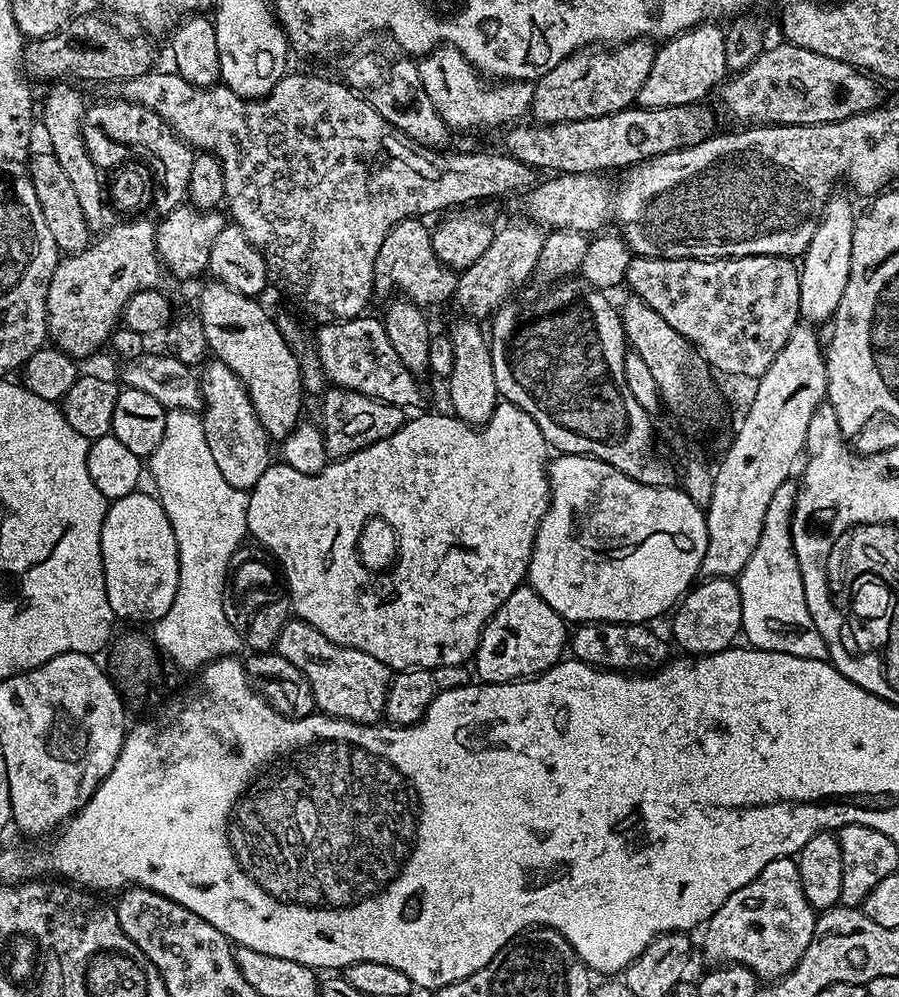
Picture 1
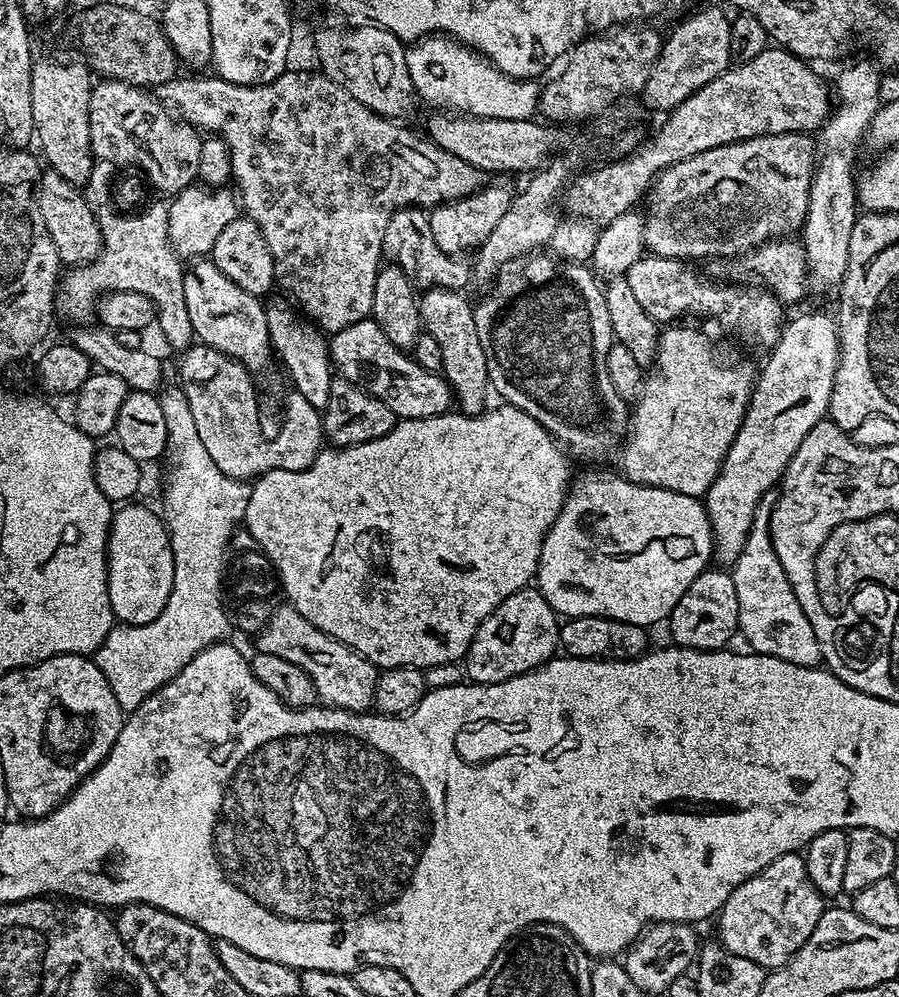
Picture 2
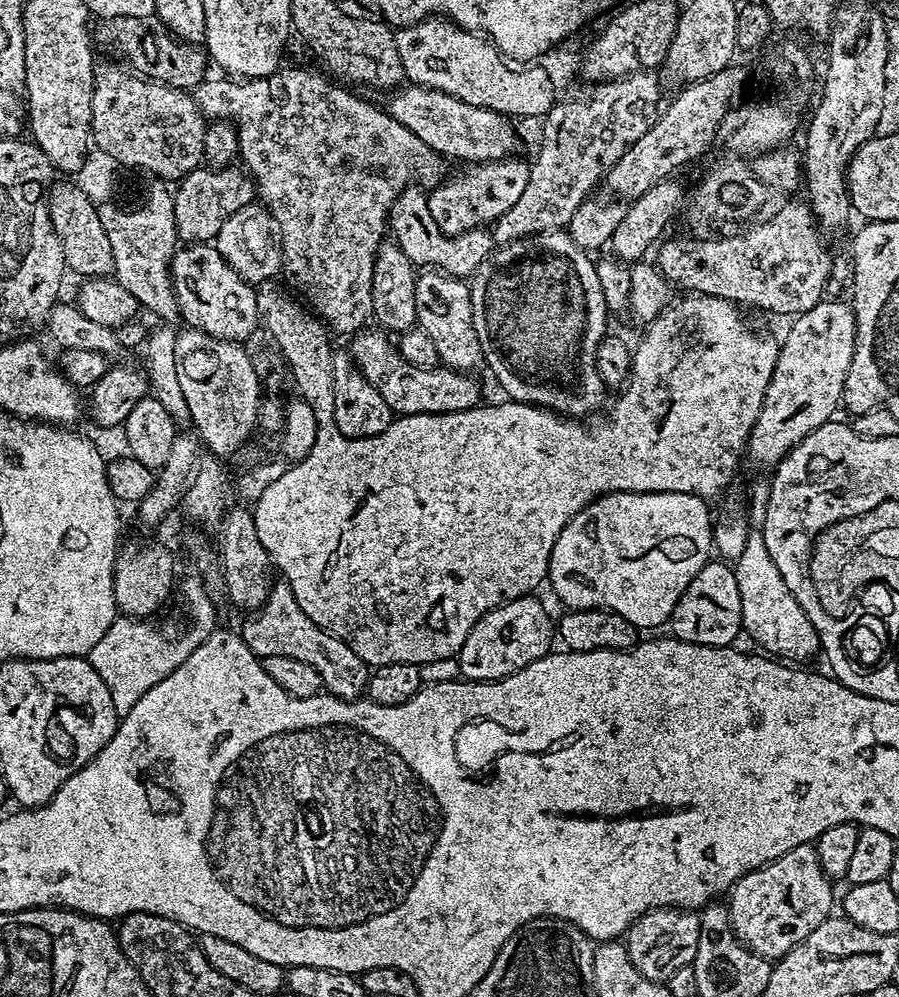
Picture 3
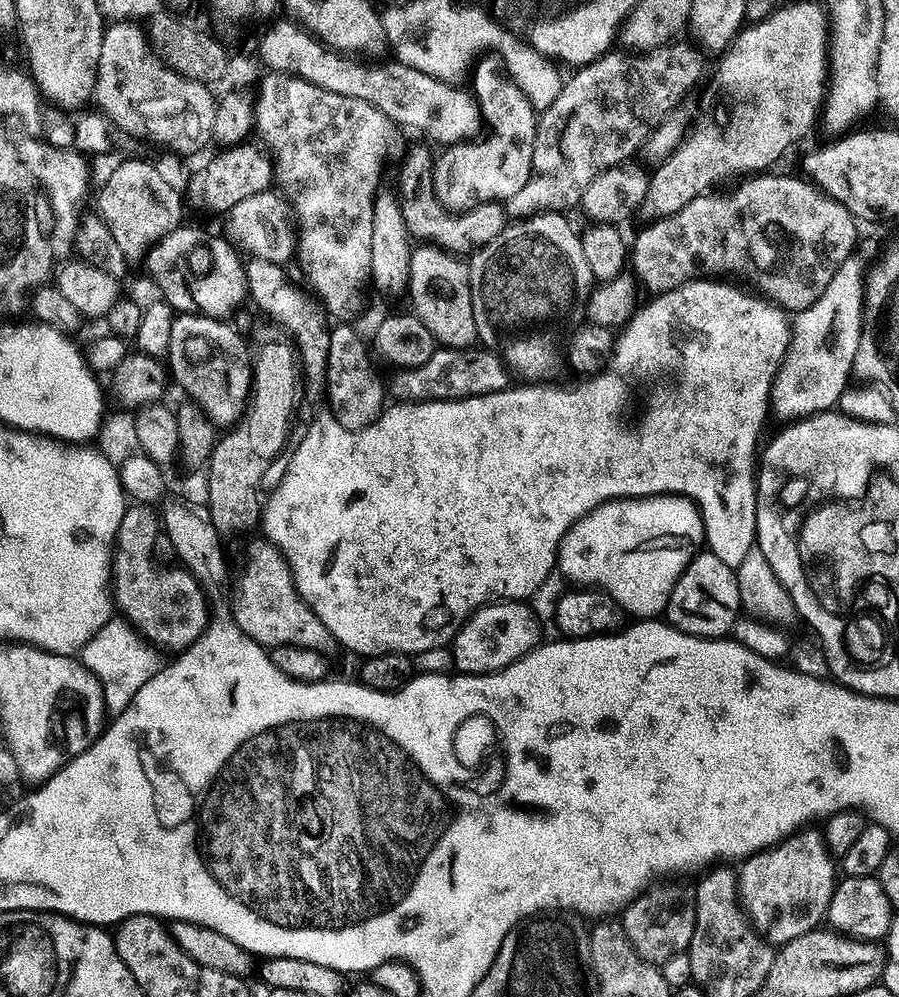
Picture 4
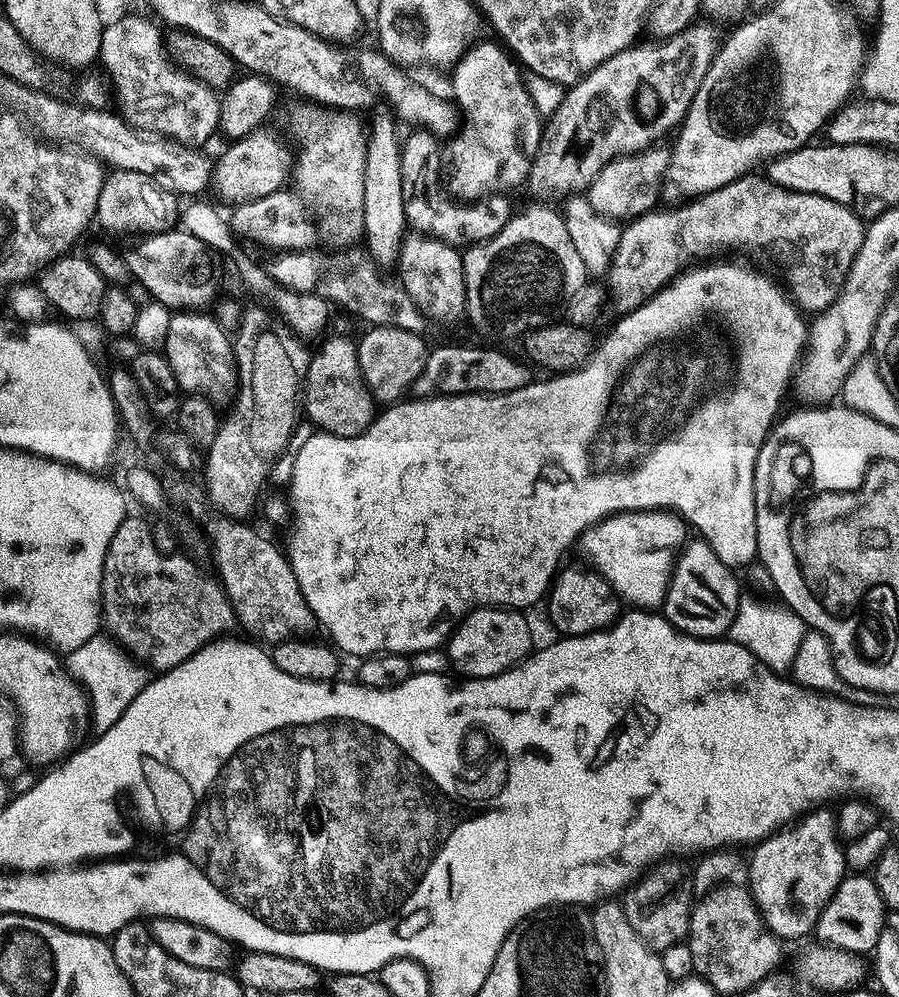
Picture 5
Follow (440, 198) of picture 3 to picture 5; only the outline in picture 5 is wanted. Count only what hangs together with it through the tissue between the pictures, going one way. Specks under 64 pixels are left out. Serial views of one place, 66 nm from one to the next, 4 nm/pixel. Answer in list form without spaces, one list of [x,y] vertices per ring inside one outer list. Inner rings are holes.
[[[499,43],[496,44],[473,44],[453,71],[456,73],[452,76],[452,84],[460,95],[459,105],[468,108],[468,116],[466,112],[466,123],[441,147],[440,174],[447,195],[460,202],[475,202],[493,194],[507,193],[507,188],[516,188],[519,184],[521,187],[532,173],[532,160],[540,145],[541,113],[537,112],[536,103],[528,93],[525,77],[520,77],[516,69],[517,61]]]

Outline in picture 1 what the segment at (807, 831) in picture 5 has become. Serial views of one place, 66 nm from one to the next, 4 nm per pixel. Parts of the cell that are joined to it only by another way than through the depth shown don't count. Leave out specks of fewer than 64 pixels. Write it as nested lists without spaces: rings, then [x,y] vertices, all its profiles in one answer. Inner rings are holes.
[[[795,859],[775,860],[767,864],[749,884],[742,886],[742,890],[730,894],[730,898],[726,898],[723,906],[709,918],[703,929],[704,952],[710,959],[718,960],[714,962],[721,965],[740,965],[748,968],[761,981],[779,980],[790,970],[794,970],[806,946],[810,946],[810,942],[817,935],[817,915],[817,909],[812,908],[810,902],[806,902],[806,894],[802,894],[802,882],[798,878]]]

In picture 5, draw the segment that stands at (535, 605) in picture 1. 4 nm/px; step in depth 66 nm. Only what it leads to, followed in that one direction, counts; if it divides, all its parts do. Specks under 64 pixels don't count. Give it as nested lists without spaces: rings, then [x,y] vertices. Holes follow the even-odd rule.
[[[499,606],[469,612],[446,641],[451,671],[461,672],[459,675],[464,678],[497,676],[499,672],[519,664],[534,648],[532,628],[524,616],[527,615],[523,611]]]

